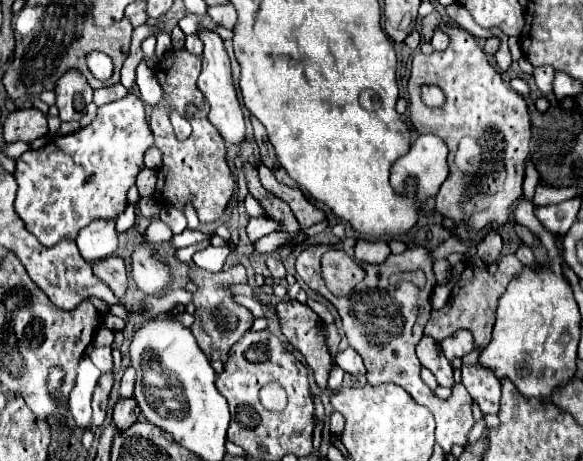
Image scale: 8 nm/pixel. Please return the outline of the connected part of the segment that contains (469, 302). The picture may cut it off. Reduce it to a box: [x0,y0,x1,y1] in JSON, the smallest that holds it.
[424,256,524,348]

